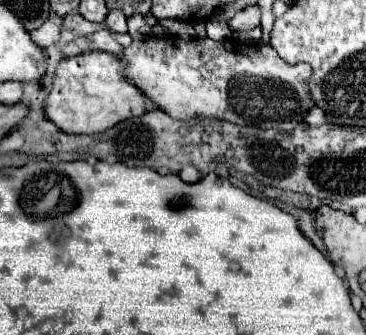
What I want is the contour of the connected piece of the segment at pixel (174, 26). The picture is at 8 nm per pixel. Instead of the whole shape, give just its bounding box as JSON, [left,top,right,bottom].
[159,19,196,39]

